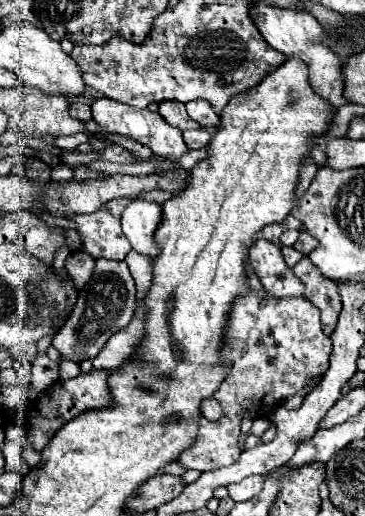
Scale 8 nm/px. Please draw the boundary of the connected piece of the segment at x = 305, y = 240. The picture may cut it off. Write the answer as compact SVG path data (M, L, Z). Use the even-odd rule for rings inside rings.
M301 230L299 234L299 240L293 244L293 248L297 248L297 252L303 252L305 256L317 246L317 240L313 236L309 236L305 230Z

